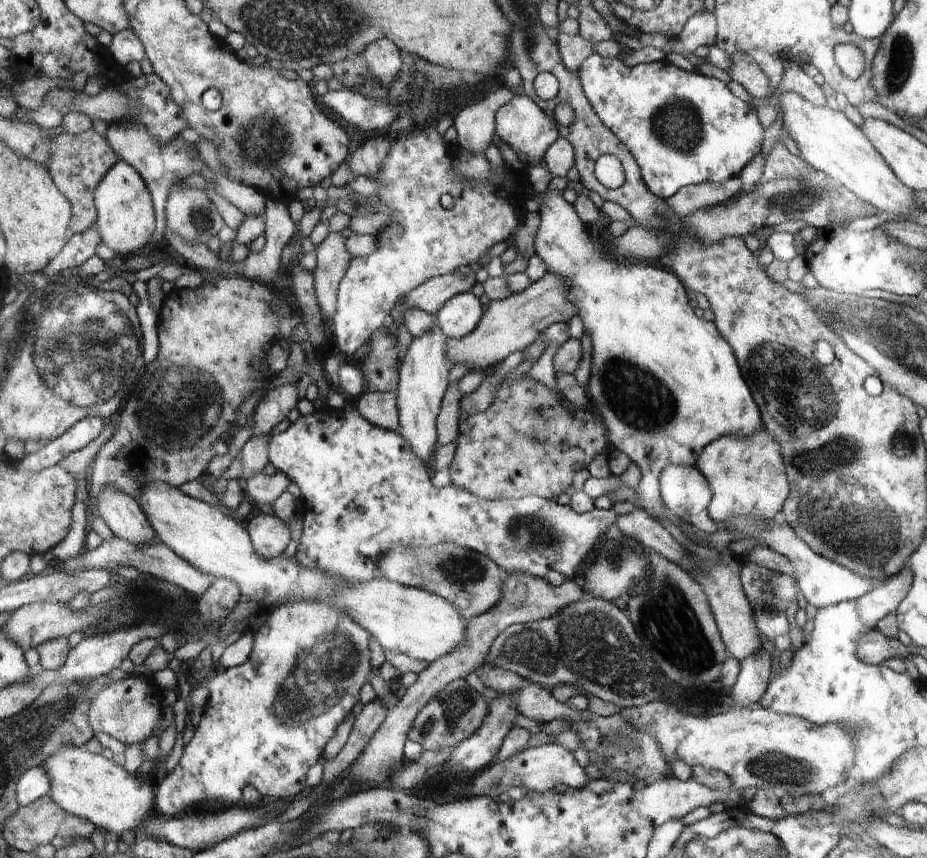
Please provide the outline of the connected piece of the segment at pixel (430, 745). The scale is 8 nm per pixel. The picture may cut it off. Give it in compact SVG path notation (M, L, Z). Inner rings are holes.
M457 679L449 685L425 707L420 710L413 729L409 731L409 740L420 744L424 751L444 751L461 745L485 724L489 716L489 700L471 688L464 679Z

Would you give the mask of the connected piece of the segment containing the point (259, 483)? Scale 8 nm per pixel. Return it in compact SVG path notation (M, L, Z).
M278 471L273 476L268 476L264 472L254 474L250 479L243 483L243 490L248 492L247 502L256 504L271 504L284 493L291 484L292 479L285 473Z

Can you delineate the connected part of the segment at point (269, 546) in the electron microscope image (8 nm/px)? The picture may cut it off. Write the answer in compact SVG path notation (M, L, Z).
M260 514L245 525L254 551L264 559L281 556L292 545L287 524L276 515Z

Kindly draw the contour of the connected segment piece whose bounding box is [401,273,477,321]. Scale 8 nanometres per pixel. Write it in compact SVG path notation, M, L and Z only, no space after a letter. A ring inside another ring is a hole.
M451 273L448 275L438 276L435 278L432 278L430 281L427 281L426 283L423 283L422 285L419 285L417 289L413 291L413 293L409 293L405 297L405 301L402 303L401 308L401 316L403 317L407 314L408 309L422 309L427 314L430 315L436 315L440 308L450 299L453 298L455 295L466 293L468 290L472 288L476 284L476 278L474 278L475 274L472 274L472 276L467 278L461 278L456 273Z

